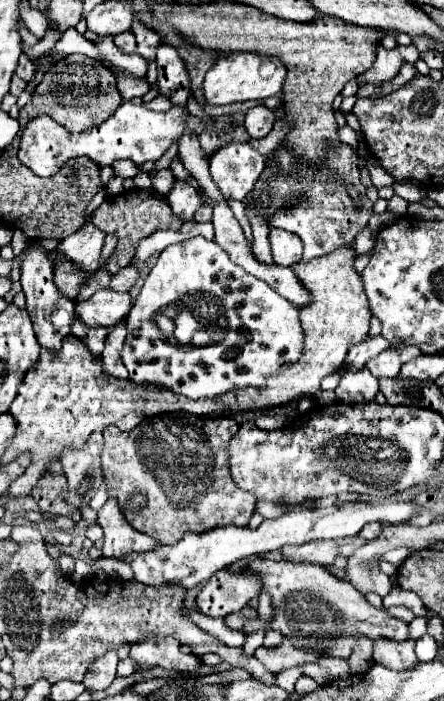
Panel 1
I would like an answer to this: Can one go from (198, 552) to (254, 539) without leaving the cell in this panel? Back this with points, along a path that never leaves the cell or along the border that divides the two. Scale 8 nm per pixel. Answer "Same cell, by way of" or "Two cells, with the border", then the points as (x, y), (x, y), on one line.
Same cell, by way of (203, 559)

